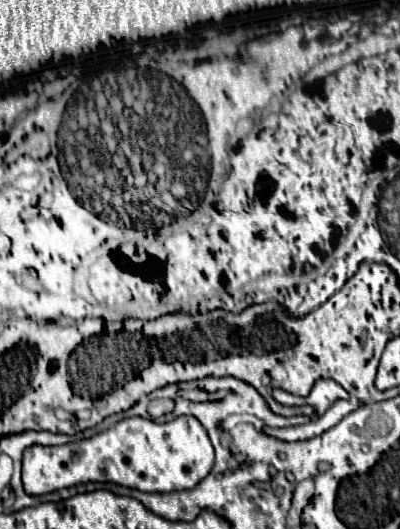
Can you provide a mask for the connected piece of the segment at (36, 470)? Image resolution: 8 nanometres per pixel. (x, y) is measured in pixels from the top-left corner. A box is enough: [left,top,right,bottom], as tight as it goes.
[22,417,214,495]

